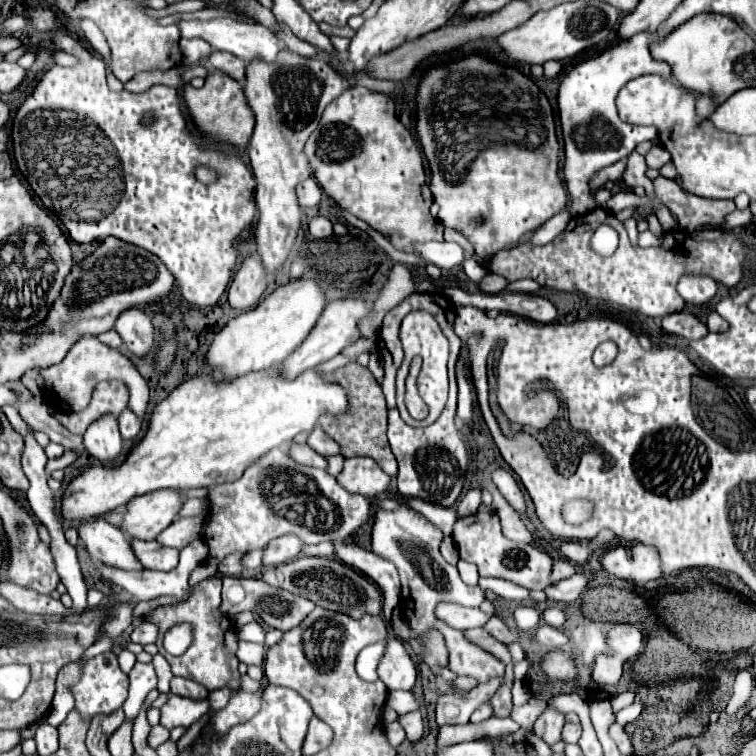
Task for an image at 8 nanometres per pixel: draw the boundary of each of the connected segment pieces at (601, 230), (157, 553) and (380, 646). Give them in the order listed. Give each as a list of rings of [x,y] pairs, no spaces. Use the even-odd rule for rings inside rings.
[[[599,226],[597,232],[593,234],[591,248],[601,256],[611,256],[617,250],[617,242],[619,242],[619,236],[611,226]]]
[[[129,538],[129,544],[143,568],[169,572],[179,562],[179,552],[173,552],[173,548],[165,548],[165,546],[157,544],[155,540],[145,542],[145,540],[137,540],[137,538]]]
[[[381,640],[377,644],[367,646],[359,656],[357,656],[357,674],[365,682],[375,682],[377,680],[377,666],[383,658],[387,640]]]

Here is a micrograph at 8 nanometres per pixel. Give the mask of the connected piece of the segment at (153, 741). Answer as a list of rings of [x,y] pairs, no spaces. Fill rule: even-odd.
[[[153,726],[151,728],[151,734],[149,734],[149,746],[151,748],[157,748],[159,744],[163,744],[167,740],[169,740],[169,730],[165,726]]]

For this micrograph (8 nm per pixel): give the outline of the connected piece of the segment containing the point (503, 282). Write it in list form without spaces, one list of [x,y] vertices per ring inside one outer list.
[[[491,274],[491,276],[483,278],[483,282],[479,284],[479,290],[487,292],[487,294],[499,294],[499,292],[507,290],[507,284],[509,284],[507,278],[503,278],[499,274]]]

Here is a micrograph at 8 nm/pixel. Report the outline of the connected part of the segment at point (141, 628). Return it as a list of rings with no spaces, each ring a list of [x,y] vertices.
[[[141,622],[131,632],[131,640],[137,642],[137,644],[141,644],[141,646],[145,646],[145,644],[155,642],[157,640],[157,634],[159,634],[157,624],[153,624],[153,622]]]

